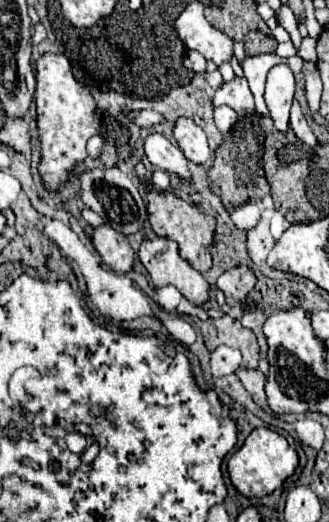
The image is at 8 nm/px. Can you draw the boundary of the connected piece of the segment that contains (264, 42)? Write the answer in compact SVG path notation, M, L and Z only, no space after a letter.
M251 30L243 40L245 40L245 54L247 56L277 50L277 40L273 36L267 36L267 34L259 32L259 30Z

